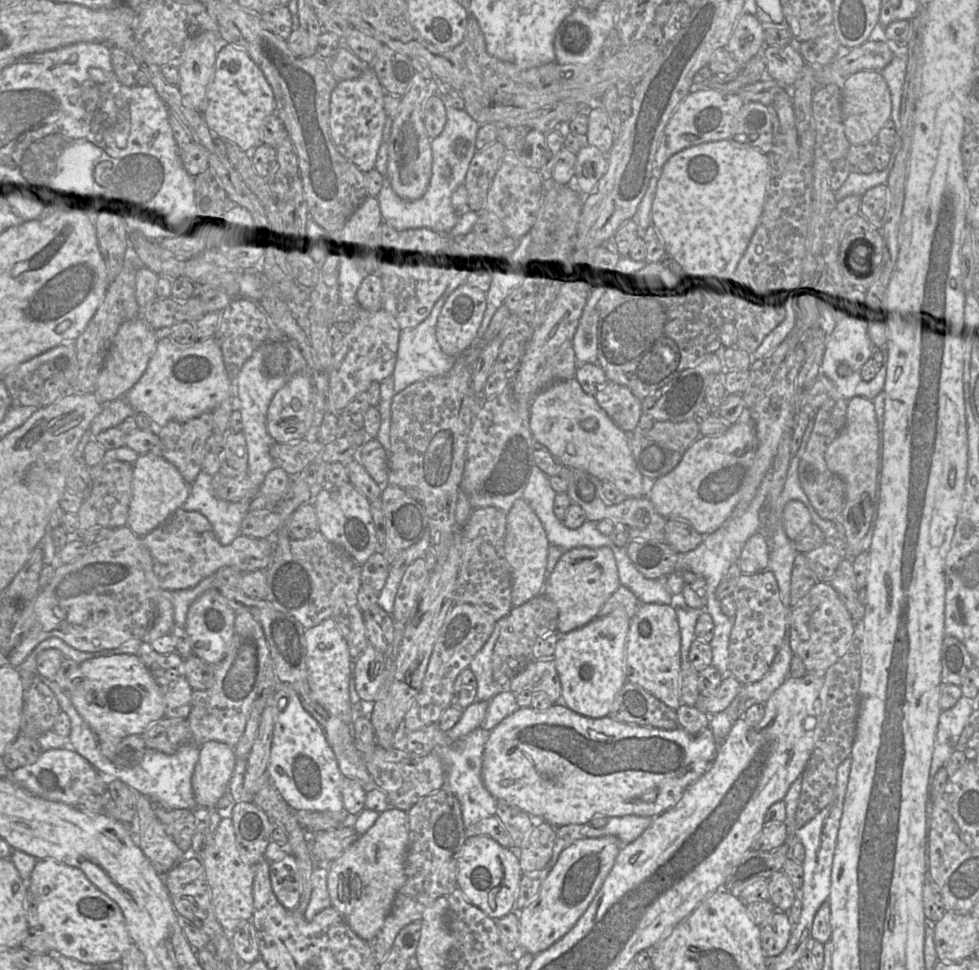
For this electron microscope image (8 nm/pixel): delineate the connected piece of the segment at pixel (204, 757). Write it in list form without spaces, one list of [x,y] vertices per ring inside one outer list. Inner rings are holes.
[[[208,741],[200,746],[192,776],[197,807],[216,809],[220,798],[228,791],[237,761],[234,748],[219,741]]]

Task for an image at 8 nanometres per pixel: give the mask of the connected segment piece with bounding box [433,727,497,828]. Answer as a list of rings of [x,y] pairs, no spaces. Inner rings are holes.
[[[478,727],[469,734],[434,748],[445,767],[445,783],[442,789],[452,792],[460,802],[465,828],[482,819],[496,815],[497,799],[486,789],[482,780],[482,762],[489,732]]]

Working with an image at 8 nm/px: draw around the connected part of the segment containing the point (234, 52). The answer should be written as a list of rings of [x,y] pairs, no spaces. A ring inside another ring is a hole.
[[[220,43],[214,72],[207,88],[202,115],[208,128],[221,139],[251,152],[261,143],[264,119],[276,113],[272,88],[262,70],[247,52],[229,43]]]

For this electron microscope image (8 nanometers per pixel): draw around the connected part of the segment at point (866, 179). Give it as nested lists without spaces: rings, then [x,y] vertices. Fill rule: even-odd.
[[[891,152],[889,164],[884,170],[875,170],[869,174],[864,174],[853,169],[842,187],[835,192],[837,202],[850,195],[862,197],[869,189],[878,185],[887,184],[897,153]]]

